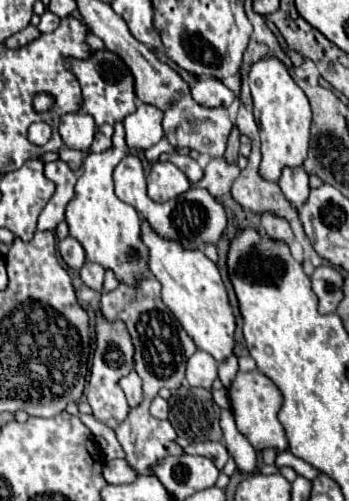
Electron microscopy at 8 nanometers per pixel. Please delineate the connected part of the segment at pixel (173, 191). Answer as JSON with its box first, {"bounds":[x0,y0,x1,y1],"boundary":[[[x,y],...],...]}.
{"bounds":[147,162,191,202],"boundary":[[[155,162],[147,176],[147,194],[155,202],[177,198],[191,188],[187,176],[171,162]]]}

